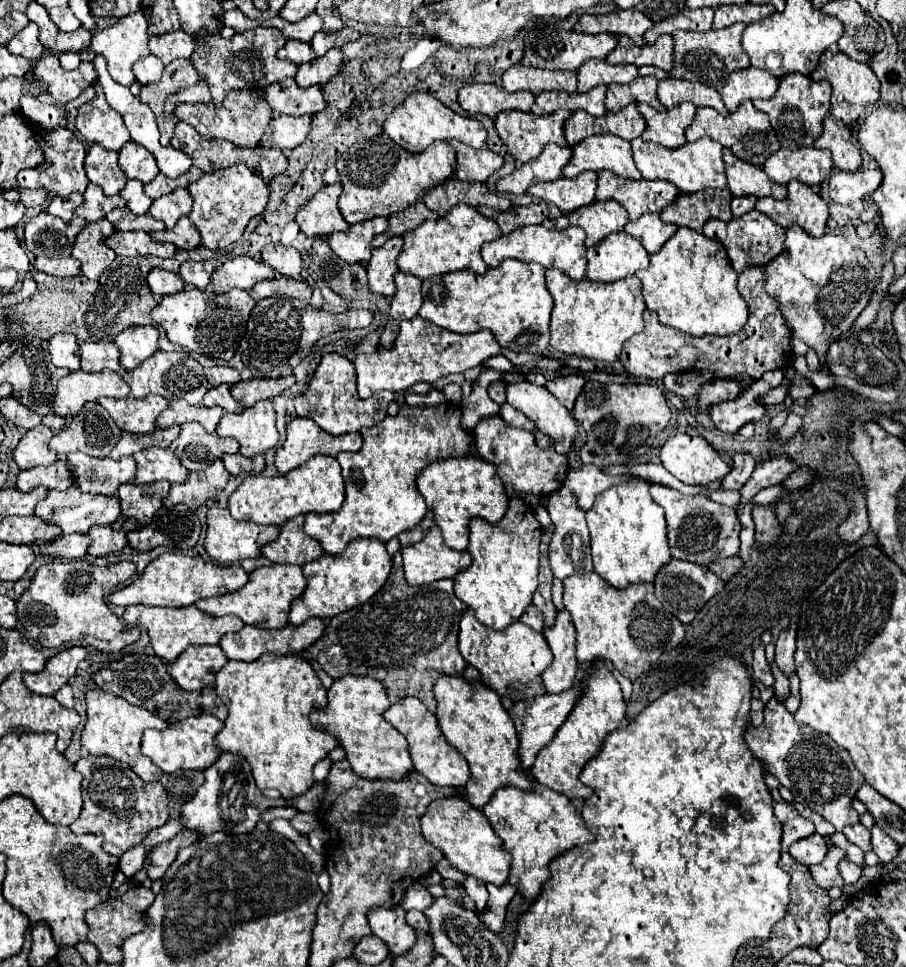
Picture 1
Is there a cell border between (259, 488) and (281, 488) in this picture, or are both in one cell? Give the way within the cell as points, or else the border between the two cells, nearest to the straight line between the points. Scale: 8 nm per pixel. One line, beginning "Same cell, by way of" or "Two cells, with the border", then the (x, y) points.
Same cell, by way of (269, 482)

